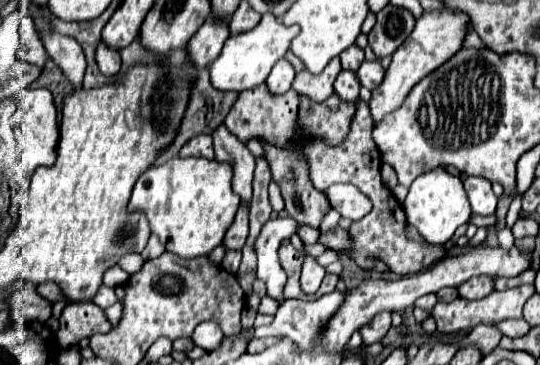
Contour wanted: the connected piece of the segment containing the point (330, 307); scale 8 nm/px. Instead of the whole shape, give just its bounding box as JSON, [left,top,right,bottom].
[254,292,346,348]

